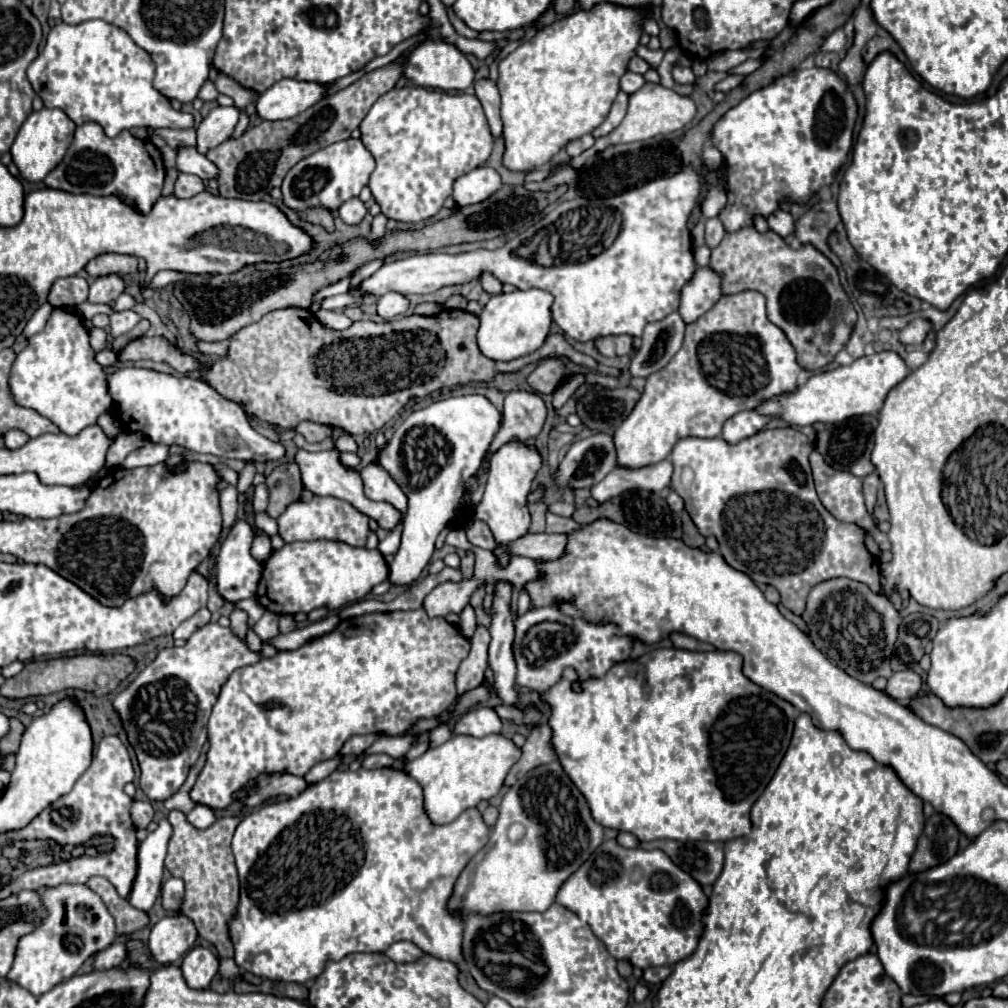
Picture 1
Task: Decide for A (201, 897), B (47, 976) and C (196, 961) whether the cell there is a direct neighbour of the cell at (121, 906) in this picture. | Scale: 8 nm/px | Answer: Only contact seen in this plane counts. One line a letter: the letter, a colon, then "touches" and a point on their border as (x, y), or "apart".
A: apart
B: touches (107, 908)
C: apart

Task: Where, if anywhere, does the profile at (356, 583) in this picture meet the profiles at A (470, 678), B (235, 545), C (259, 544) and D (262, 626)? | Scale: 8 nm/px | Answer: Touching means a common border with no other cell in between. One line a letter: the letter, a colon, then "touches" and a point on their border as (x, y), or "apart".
A: apart
B: touches (259, 580)
C: touches (268, 556)
D: touches (273, 612)

